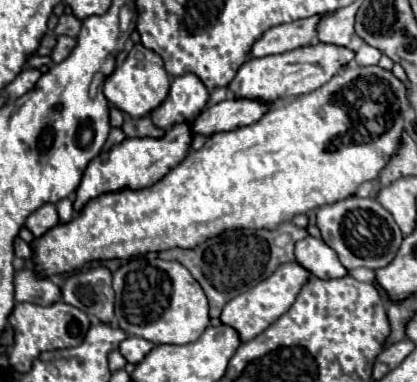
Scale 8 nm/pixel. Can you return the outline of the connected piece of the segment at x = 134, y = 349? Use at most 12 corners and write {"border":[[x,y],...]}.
{"border":[[127,337],[119,353],[127,363],[137,365],[153,349],[141,337]]}

